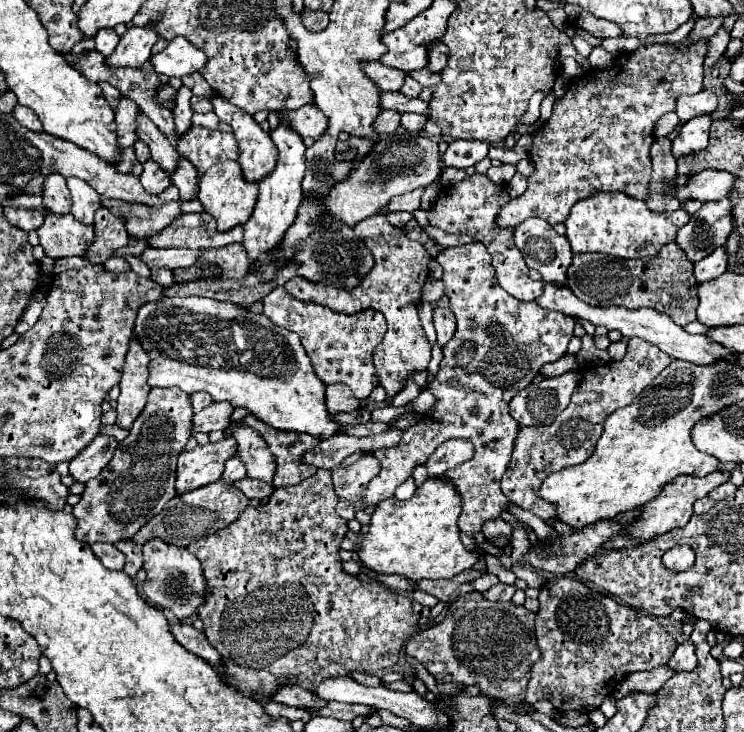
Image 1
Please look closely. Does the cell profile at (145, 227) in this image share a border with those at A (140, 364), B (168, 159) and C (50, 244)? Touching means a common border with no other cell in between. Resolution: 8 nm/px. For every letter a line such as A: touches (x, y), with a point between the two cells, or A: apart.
A: apart
B: apart
C: apart

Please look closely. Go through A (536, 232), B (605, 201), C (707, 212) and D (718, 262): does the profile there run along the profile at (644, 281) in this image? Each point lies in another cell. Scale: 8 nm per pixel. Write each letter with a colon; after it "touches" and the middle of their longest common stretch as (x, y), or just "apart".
A: touches (568, 269)
B: touches (622, 257)
C: touches (683, 252)
D: touches (694, 275)

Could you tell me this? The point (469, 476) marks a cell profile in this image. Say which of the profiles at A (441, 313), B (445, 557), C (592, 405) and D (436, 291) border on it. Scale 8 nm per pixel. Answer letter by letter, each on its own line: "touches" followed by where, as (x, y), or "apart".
A: touches (452, 312)
B: touches (459, 497)
C: touches (507, 468)
D: touches (443, 285)

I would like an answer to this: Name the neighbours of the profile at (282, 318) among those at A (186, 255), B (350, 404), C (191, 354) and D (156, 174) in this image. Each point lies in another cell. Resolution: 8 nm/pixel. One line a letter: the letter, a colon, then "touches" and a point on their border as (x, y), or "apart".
A: apart
B: touches (346, 386)
C: touches (300, 342)
D: apart

